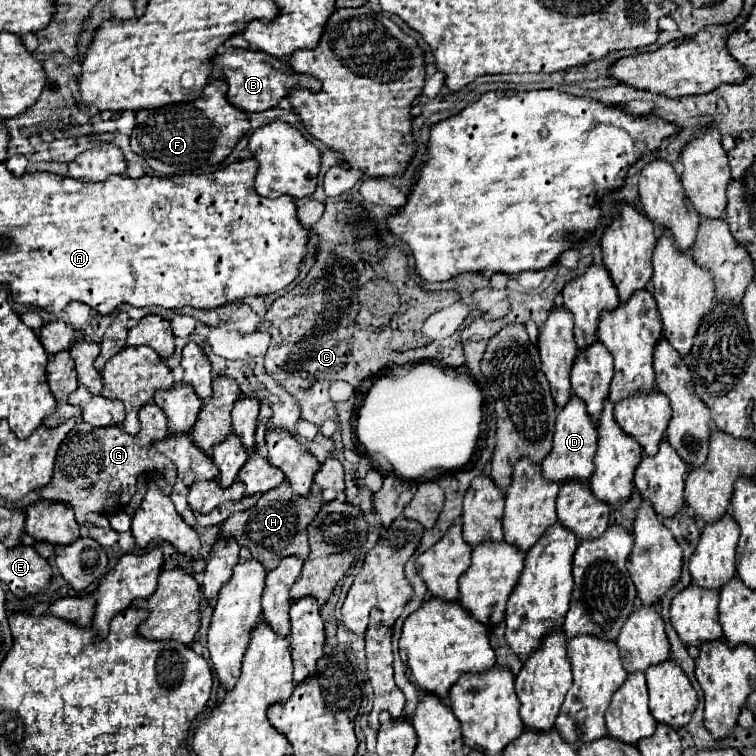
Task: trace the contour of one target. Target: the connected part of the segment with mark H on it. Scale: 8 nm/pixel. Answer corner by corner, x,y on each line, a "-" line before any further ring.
284,481
284,483
280,483
280,487
274,487
272,491
264,493
254,507
242,511
242,513
230,515
220,525
220,535
218,537
222,537
222,539
234,537
240,545
246,545
250,549
250,553
260,563
264,563
266,571
270,571
284,557
292,557
292,555
298,557
298,559
308,557
310,547
308,547
306,527
314,521
320,507
322,507
322,493
316,485
312,487
312,491
306,497
300,497
300,495
292,493
288,481

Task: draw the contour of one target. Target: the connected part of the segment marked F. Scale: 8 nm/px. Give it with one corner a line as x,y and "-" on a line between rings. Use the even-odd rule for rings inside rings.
212,79
204,87
202,95
194,103
182,105
180,111
138,111
136,127
130,135
132,151
140,155
158,175
208,173
210,167
230,155
234,145
250,127
246,113
226,101
226,89
226,81

